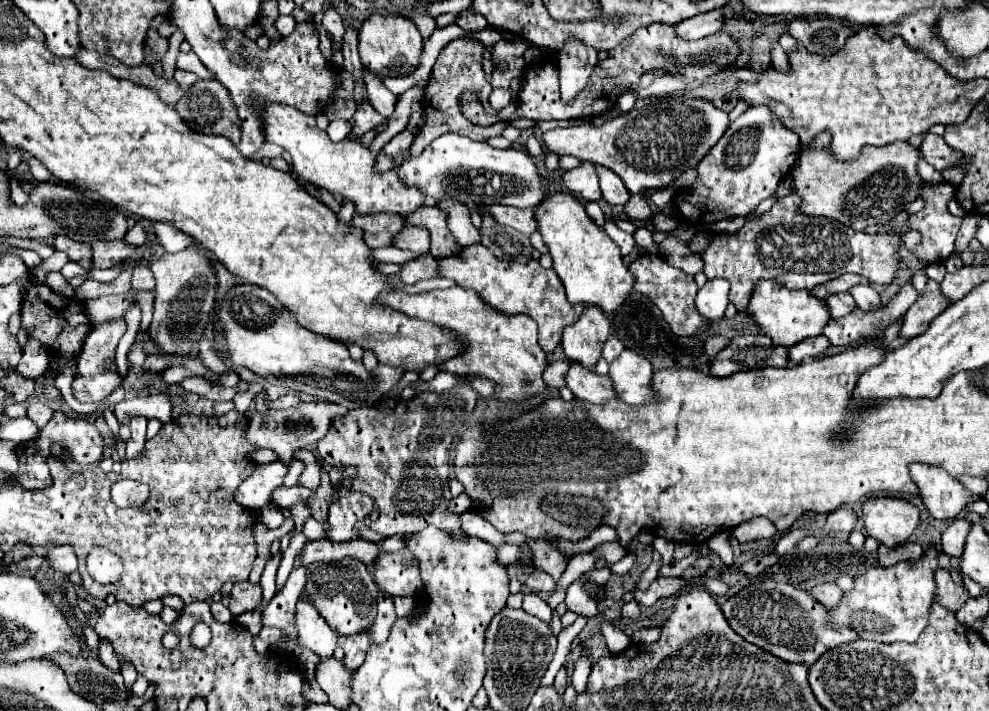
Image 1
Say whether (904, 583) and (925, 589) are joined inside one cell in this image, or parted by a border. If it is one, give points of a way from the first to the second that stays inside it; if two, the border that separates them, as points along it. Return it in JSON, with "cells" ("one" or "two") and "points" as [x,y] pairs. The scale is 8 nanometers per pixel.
{"cells":"one","points":[[914,586]]}

